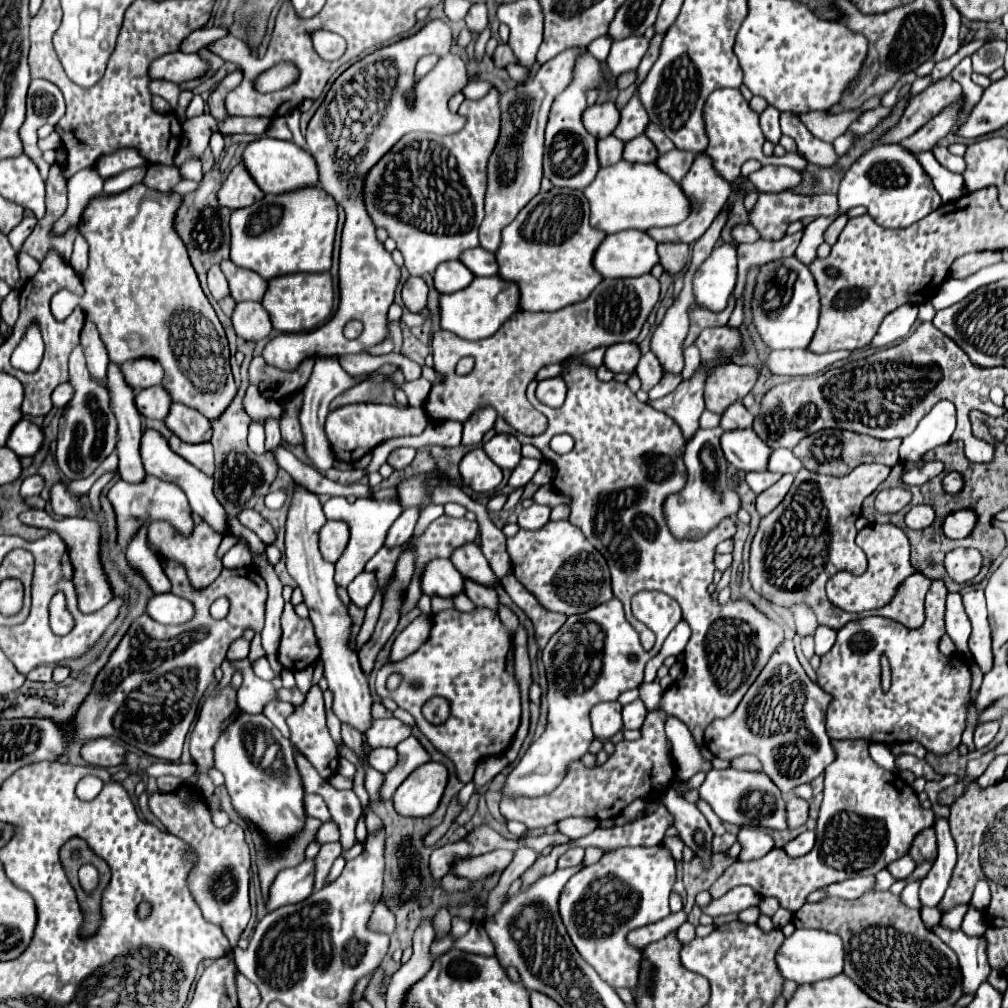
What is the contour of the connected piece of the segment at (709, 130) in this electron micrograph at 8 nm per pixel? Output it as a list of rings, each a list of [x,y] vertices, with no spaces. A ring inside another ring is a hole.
[[[716,89],[712,97],[708,97],[702,115],[704,115],[704,129],[708,135],[706,155],[712,159],[712,167],[716,169],[716,173],[728,183],[740,177],[740,167],[748,159],[756,159],[762,165],[786,165],[786,167],[794,167],[800,171],[804,171],[808,165],[808,161],[797,152],[786,153],[784,157],[776,157],[776,155],[766,157],[762,153],[764,135],[758,127],[758,113],[754,113],[748,107],[748,101],[742,97],[738,89]]]

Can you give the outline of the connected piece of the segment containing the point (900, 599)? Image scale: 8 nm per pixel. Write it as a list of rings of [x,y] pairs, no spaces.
[[[922,573],[912,575],[904,581],[904,589],[888,603],[888,607],[872,611],[872,615],[882,615],[892,621],[898,621],[906,627],[920,627],[924,623],[924,595],[928,591],[930,579]]]

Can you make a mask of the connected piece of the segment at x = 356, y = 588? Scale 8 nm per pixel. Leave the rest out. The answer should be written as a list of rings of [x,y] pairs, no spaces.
[[[362,571],[350,585],[348,585],[348,595],[350,601],[362,609],[368,607],[368,603],[372,601],[372,593],[376,593],[376,577],[372,577],[372,573]]]

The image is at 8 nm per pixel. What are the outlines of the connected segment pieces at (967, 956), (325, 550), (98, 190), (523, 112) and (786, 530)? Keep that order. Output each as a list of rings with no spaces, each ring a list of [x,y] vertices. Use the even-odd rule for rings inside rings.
[[[942,923],[934,925],[932,931],[954,949],[960,961],[960,969],[964,975],[964,993],[974,993],[982,981],[986,981],[990,973],[988,953],[986,953],[986,937],[970,937],[962,929],[946,929]]]
[[[326,521],[324,529],[320,531],[320,551],[322,557],[330,563],[336,563],[350,539],[348,525],[344,521]]]
[[[82,169],[74,177],[70,177],[68,179],[68,209],[56,221],[56,225],[52,227],[52,233],[64,235],[70,227],[78,225],[88,203],[102,195],[102,185],[104,181],[96,173],[96,169]]]
[[[566,49],[556,59],[544,63],[538,73],[522,83],[500,93],[500,137],[488,159],[488,189],[486,189],[486,217],[480,225],[480,247],[494,253],[500,247],[500,231],[520,213],[520,209],[538,195],[542,179],[544,129],[550,105],[572,81],[574,57],[586,49]]]
[[[862,463],[844,477],[798,473],[780,505],[762,517],[752,539],[750,583],[754,591],[780,607],[804,603],[816,613],[818,623],[830,629],[840,629],[850,617],[864,617],[862,613],[848,615],[832,607],[824,585],[842,569],[858,569],[854,521],[860,517],[862,501],[876,491],[888,473],[890,469],[878,463]]]

